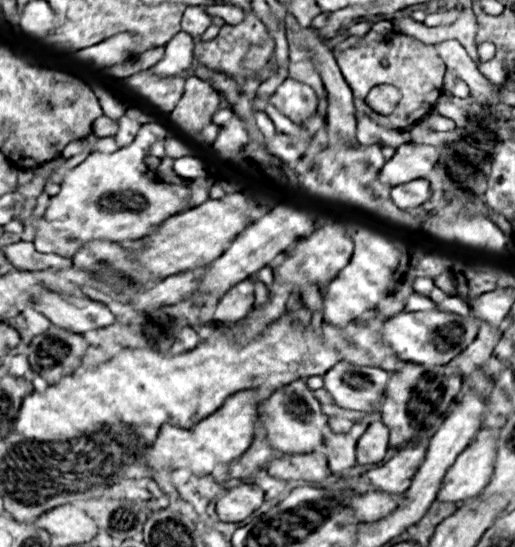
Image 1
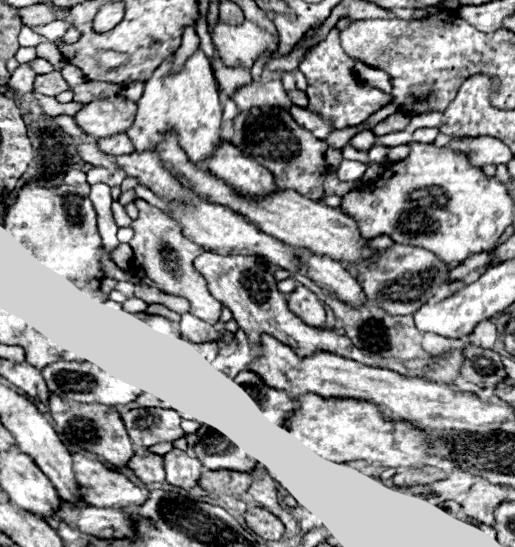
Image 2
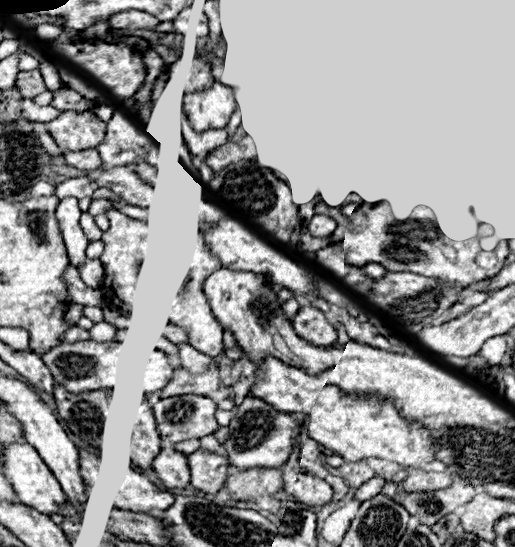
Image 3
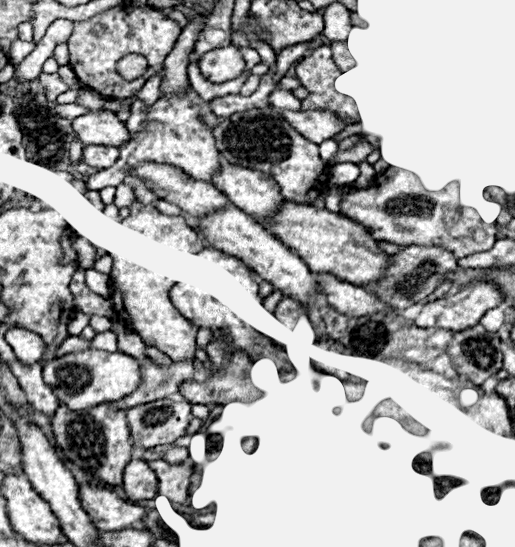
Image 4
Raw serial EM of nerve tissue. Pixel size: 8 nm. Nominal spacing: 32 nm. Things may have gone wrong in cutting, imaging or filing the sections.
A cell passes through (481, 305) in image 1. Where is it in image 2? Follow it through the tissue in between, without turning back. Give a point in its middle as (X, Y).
(15, 354)

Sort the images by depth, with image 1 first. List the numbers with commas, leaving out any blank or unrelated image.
1, 4, 3, 2

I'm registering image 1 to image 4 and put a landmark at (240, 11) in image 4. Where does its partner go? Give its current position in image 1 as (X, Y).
(279, 41)

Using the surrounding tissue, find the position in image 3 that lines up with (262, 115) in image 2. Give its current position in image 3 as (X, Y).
(240, 173)

